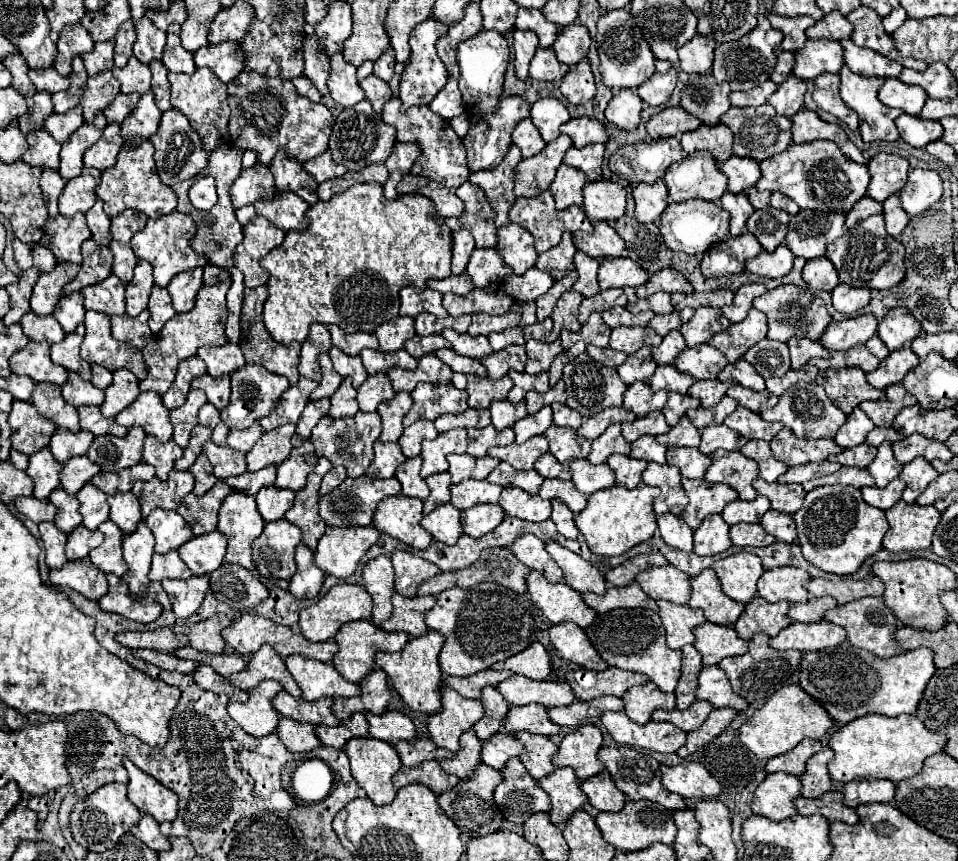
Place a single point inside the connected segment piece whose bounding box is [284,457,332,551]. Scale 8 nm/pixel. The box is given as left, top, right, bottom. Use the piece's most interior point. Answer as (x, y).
(304, 513)

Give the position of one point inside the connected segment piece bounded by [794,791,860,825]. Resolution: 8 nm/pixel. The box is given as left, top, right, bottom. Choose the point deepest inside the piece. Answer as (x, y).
(831, 805)

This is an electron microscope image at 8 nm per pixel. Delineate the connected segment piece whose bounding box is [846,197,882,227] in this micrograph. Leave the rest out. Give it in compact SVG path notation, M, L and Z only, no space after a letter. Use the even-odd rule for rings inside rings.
M862 197L854 207L852 211L846 215L846 227L852 227L864 219L868 219L870 215L876 215L876 213L882 213L882 205L870 197Z

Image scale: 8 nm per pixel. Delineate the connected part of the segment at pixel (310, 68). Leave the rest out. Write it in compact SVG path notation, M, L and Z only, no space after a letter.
M316 35L304 39L304 63L306 63L304 75L316 85L318 91L326 91L330 63L328 63L328 57L318 49Z

